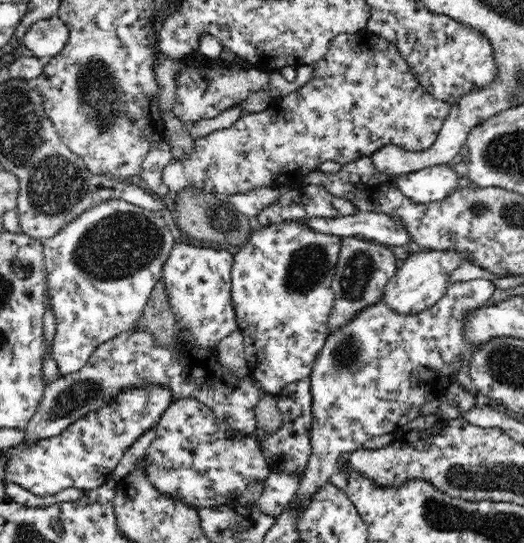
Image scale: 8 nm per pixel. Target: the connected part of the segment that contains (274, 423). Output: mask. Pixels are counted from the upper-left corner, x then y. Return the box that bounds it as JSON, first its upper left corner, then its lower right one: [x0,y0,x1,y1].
[252,394,284,465]

